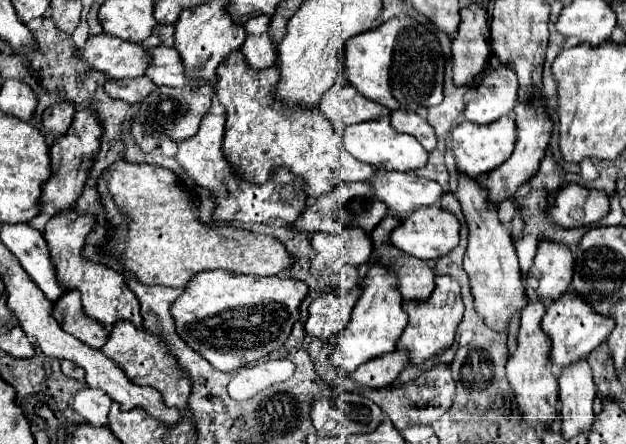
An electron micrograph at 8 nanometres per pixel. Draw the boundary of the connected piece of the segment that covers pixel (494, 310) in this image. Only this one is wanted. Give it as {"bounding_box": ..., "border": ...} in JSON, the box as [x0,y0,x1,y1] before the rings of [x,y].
{"bounding_box":[453,173,527,331],"border":[[[457,173],[457,189],[453,191],[453,195],[457,197],[461,211],[465,215],[465,221],[469,225],[465,271],[471,281],[475,309],[491,329],[509,331],[513,315],[527,305],[525,295],[523,295],[523,275],[519,269],[513,241],[505,225],[499,221],[497,209],[491,209],[491,205],[487,205],[487,193],[479,189],[477,179],[463,177],[463,173]]]}

